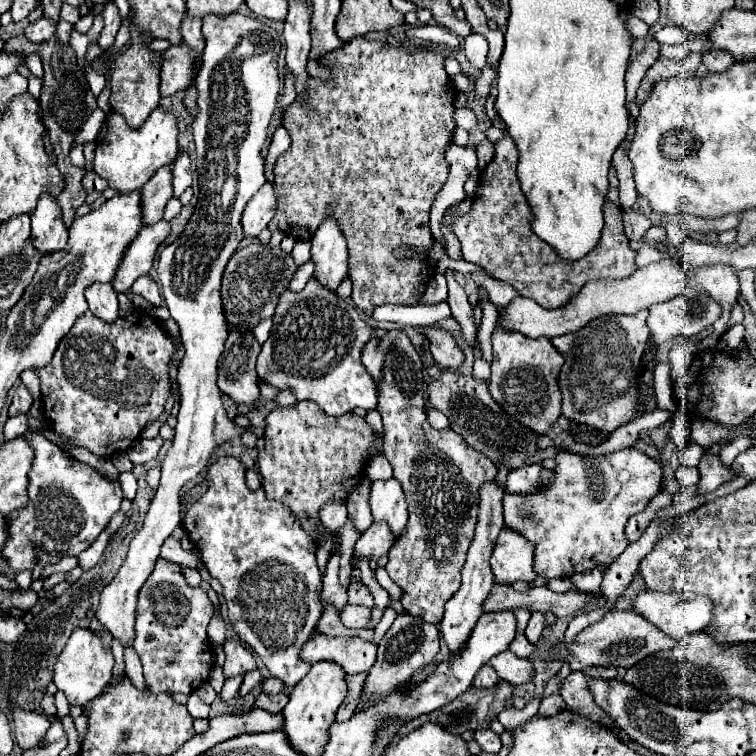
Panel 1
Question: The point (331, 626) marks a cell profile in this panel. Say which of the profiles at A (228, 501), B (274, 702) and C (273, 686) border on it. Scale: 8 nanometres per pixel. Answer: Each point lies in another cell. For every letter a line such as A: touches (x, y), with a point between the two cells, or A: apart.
A: touches (320, 615)
B: apart
C: apart

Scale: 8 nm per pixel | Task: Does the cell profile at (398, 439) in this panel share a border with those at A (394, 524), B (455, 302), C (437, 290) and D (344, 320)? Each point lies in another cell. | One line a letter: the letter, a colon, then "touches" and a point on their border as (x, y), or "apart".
A: touches (406, 504)
B: apart
C: apart
D: touches (377, 394)

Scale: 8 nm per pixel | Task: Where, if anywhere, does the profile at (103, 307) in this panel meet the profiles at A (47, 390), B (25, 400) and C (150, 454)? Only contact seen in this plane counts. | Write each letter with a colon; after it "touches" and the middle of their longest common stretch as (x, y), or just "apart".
A: touches (101, 318)
B: apart
C: apart

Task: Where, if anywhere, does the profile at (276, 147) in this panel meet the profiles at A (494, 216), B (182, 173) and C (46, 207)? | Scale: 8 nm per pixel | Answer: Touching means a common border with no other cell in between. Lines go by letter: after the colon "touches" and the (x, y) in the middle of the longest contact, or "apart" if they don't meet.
A: apart
B: apart
C: apart

